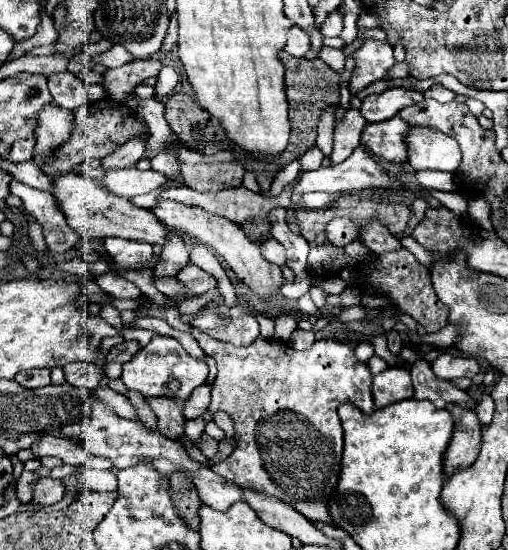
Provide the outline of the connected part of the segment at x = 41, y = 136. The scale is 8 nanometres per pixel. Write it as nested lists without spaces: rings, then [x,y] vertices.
[[[46,105],[38,115],[38,127],[36,127],[36,153],[34,161],[40,165],[46,161],[46,157],[52,153],[54,147],[58,147],[74,127],[74,117],[68,109],[62,109],[58,105]]]

